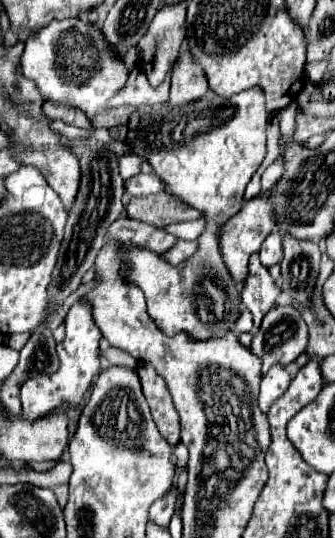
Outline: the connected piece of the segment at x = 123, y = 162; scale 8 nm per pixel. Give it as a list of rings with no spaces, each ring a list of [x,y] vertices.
[[[131,153],[119,158],[119,171],[124,180],[140,173],[141,158]]]

